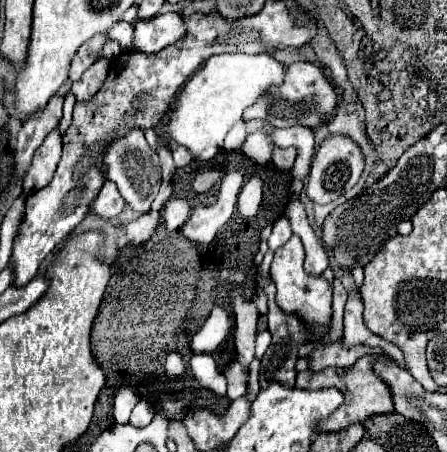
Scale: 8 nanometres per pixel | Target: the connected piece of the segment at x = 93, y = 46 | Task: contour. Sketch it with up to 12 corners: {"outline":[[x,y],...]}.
{"outline":[[104,34],[92,36],[78,48],[70,64],[72,82],[96,62]]}

